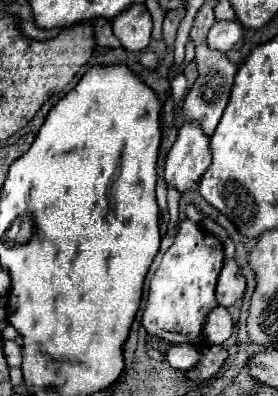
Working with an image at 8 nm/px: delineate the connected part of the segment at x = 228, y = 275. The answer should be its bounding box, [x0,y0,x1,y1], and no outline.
[216,259,246,307]

